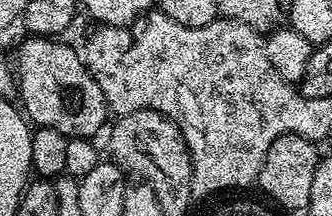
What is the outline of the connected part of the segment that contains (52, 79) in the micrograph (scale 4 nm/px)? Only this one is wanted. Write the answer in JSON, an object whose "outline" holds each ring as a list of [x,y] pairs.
{"outline":[[[25,37],[25,40],[21,43],[21,48],[17,51],[17,63],[16,66],[19,68],[19,95],[21,91],[21,103],[20,106],[23,108],[24,114],[27,116],[28,122],[30,124],[36,125],[37,127],[46,127],[47,129],[55,129],[59,133],[63,133],[68,140],[73,139],[86,139],[92,140],[93,135],[97,135],[103,128],[106,126],[105,118],[111,115],[111,112],[106,104],[103,93],[99,89],[99,85],[89,76],[89,70],[85,67],[82,56],[79,54],[78,48],[77,51],[73,47],[68,47],[67,44],[61,43],[65,41],[58,41],[53,37]]]}

